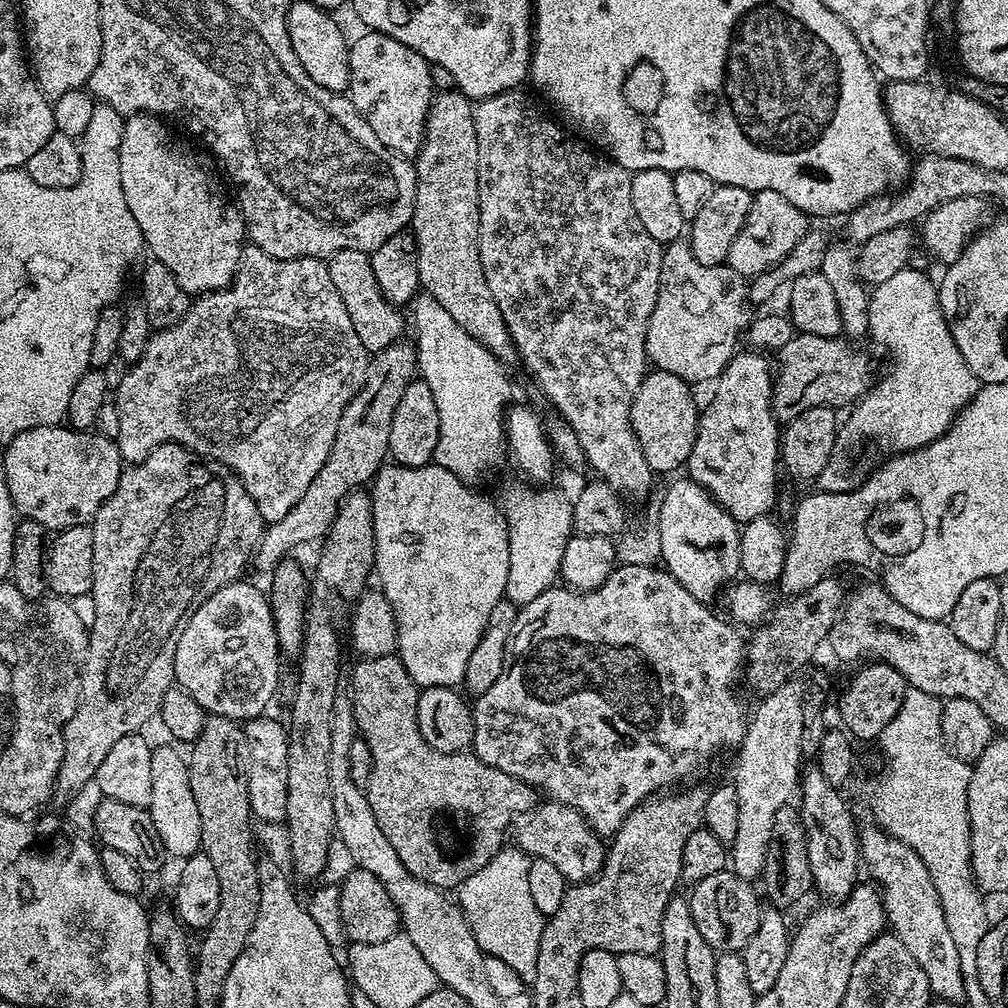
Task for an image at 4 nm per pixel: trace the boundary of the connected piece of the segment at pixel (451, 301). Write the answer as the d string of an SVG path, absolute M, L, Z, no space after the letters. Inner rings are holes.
M459 90L452 92L437 91L432 97L432 105L428 111L428 121L424 127L424 141L420 151L414 157L416 170L416 197L414 198L414 214L410 231L416 237L416 253L418 254L418 274L421 289L445 308L450 318L470 334L494 358L501 362L517 359L516 344L512 340L510 330L502 318L502 310L498 310L498 302L494 302L494 294L490 294L490 286L486 283L480 257L480 199L478 198L478 134L474 130L473 101Z

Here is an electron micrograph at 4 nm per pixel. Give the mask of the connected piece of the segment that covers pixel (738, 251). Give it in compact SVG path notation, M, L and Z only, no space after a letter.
M762 190L752 197L752 209L748 215L748 223L734 238L734 246L730 246L727 267L734 269L739 276L751 278L768 271L782 258L786 258L802 242L804 235L810 231L809 217L794 202L786 202L782 194L774 190Z

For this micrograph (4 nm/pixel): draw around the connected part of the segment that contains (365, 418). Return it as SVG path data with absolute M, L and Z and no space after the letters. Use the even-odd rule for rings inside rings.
M394 343L369 359L366 378L358 394L354 394L346 410L342 410L342 418L338 418L338 434L334 434L330 458L322 470L318 470L318 478L306 486L306 494L298 498L286 518L278 518L265 527L254 553L254 568L256 564L258 571L271 573L289 554L295 553L292 551L299 544L308 544L311 540L323 541L343 500L361 486L367 485L380 471L388 456L390 422L394 422L398 398L418 372L416 349L411 343L404 343Z

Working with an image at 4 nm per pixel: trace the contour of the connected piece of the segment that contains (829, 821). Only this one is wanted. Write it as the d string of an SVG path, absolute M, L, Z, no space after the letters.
M808 766L803 769L798 781L798 807L806 830L806 854L810 862L812 886L817 893L820 891L824 895L823 899L828 902L839 902L851 896L853 888L858 883L856 875L862 872L858 832L855 827L852 829L852 812L848 809L842 793L844 792L839 787L831 785L826 780L825 775L818 767Z

